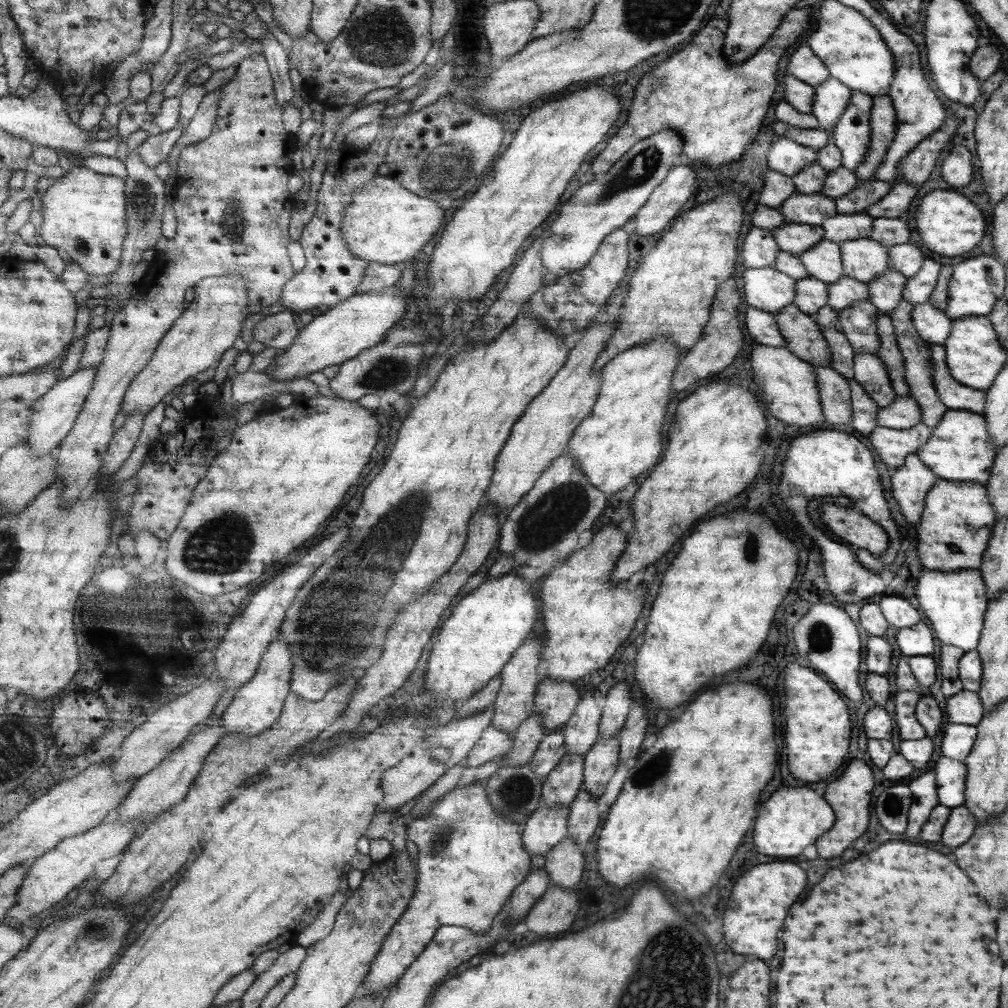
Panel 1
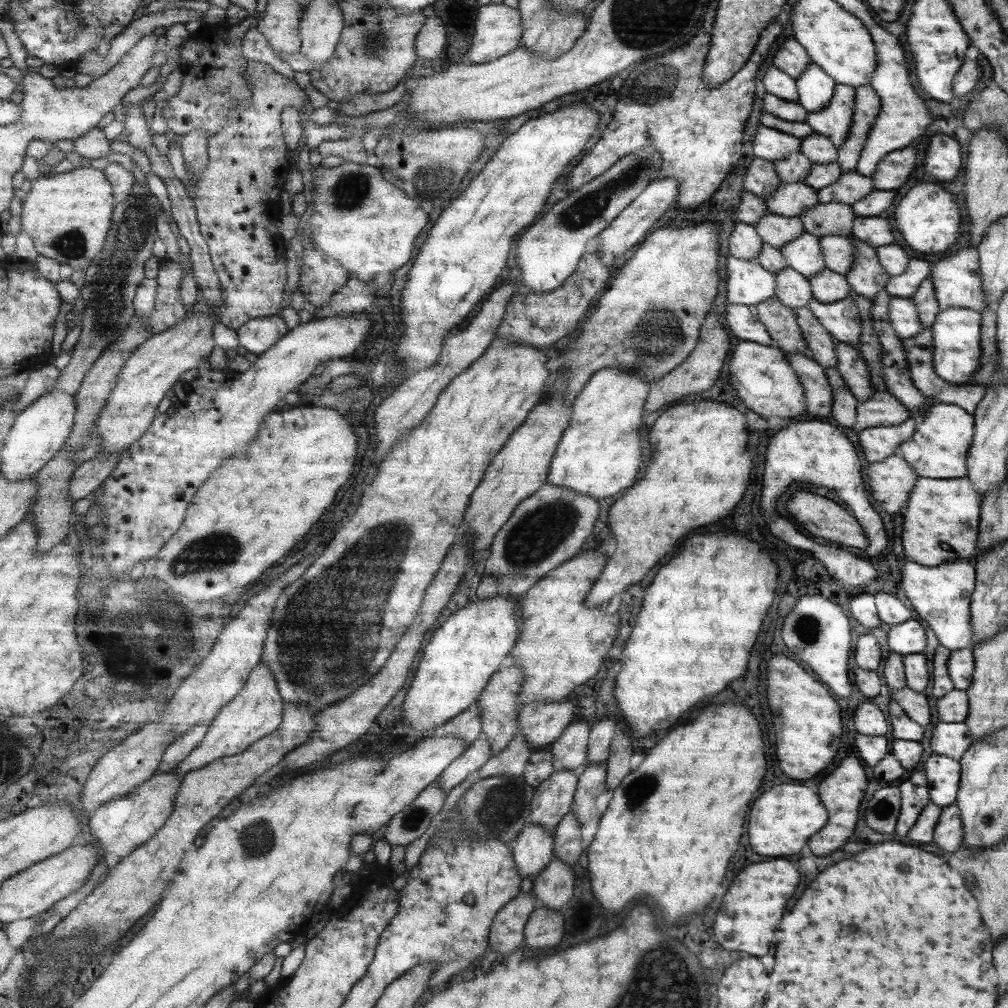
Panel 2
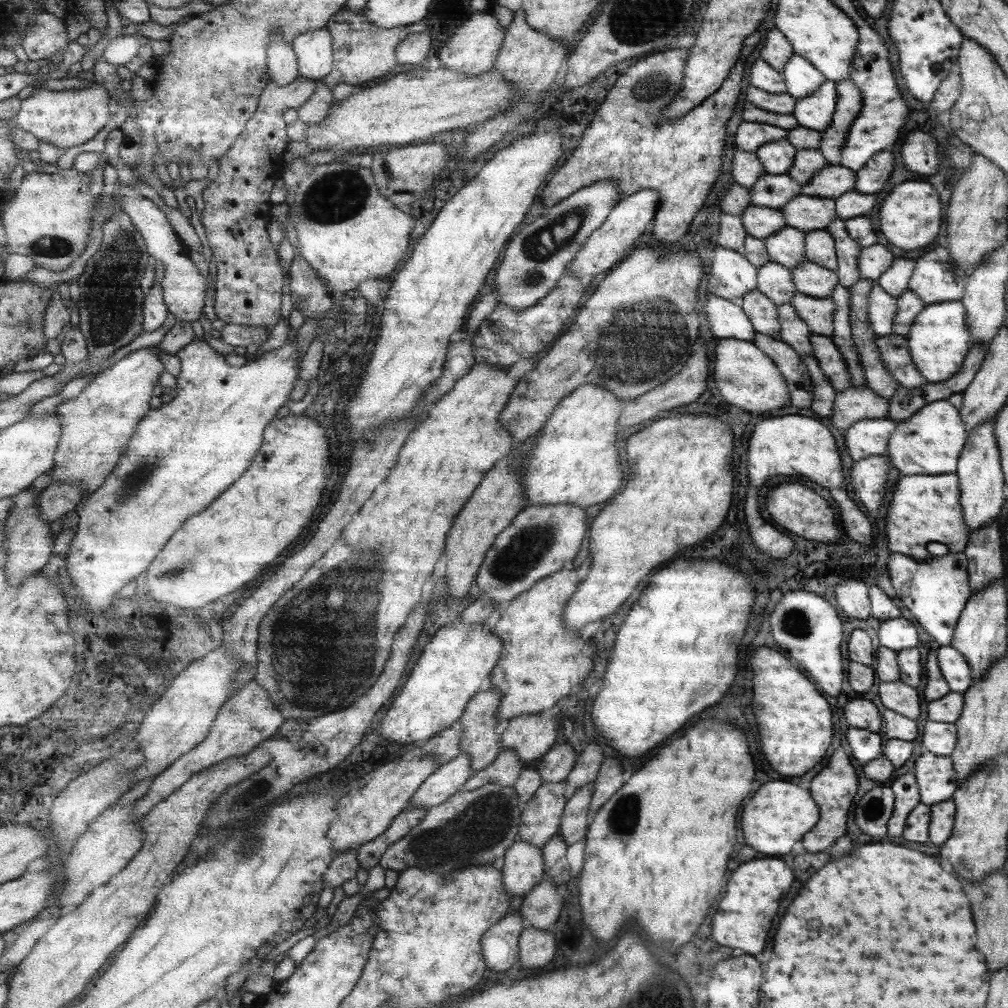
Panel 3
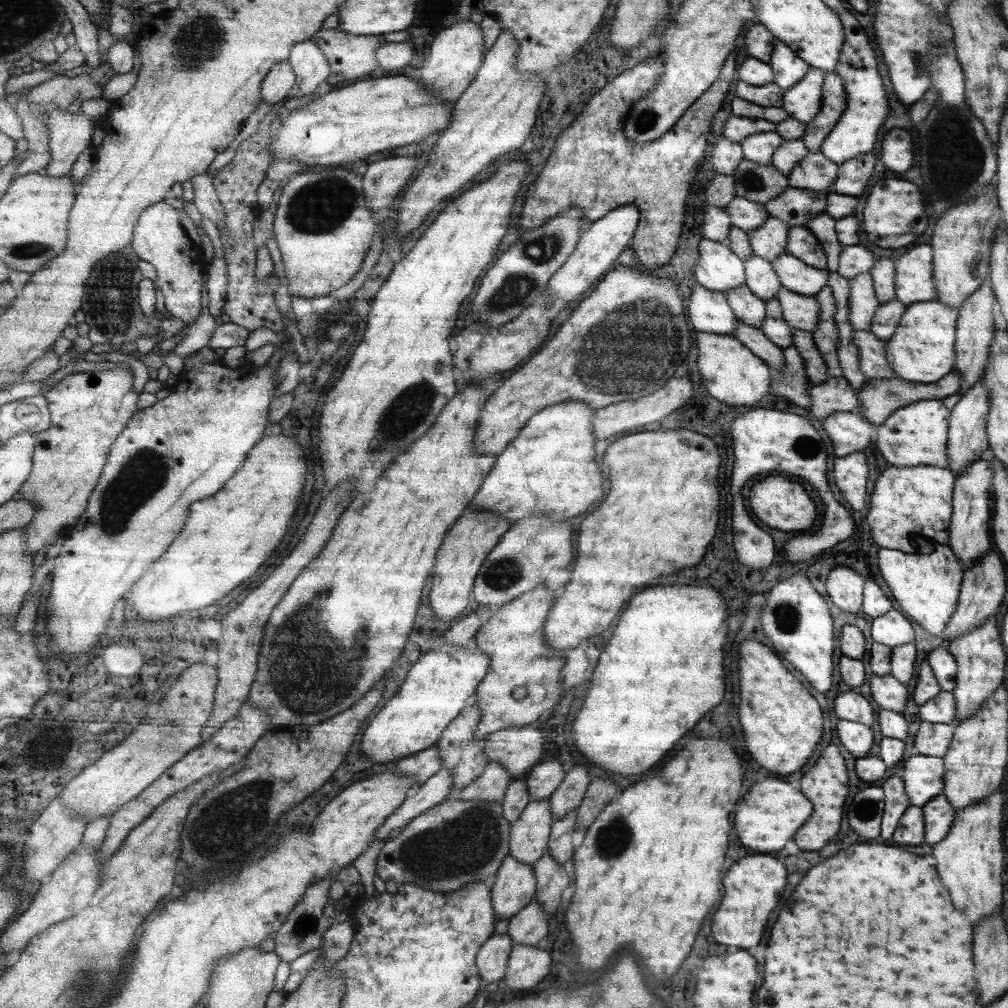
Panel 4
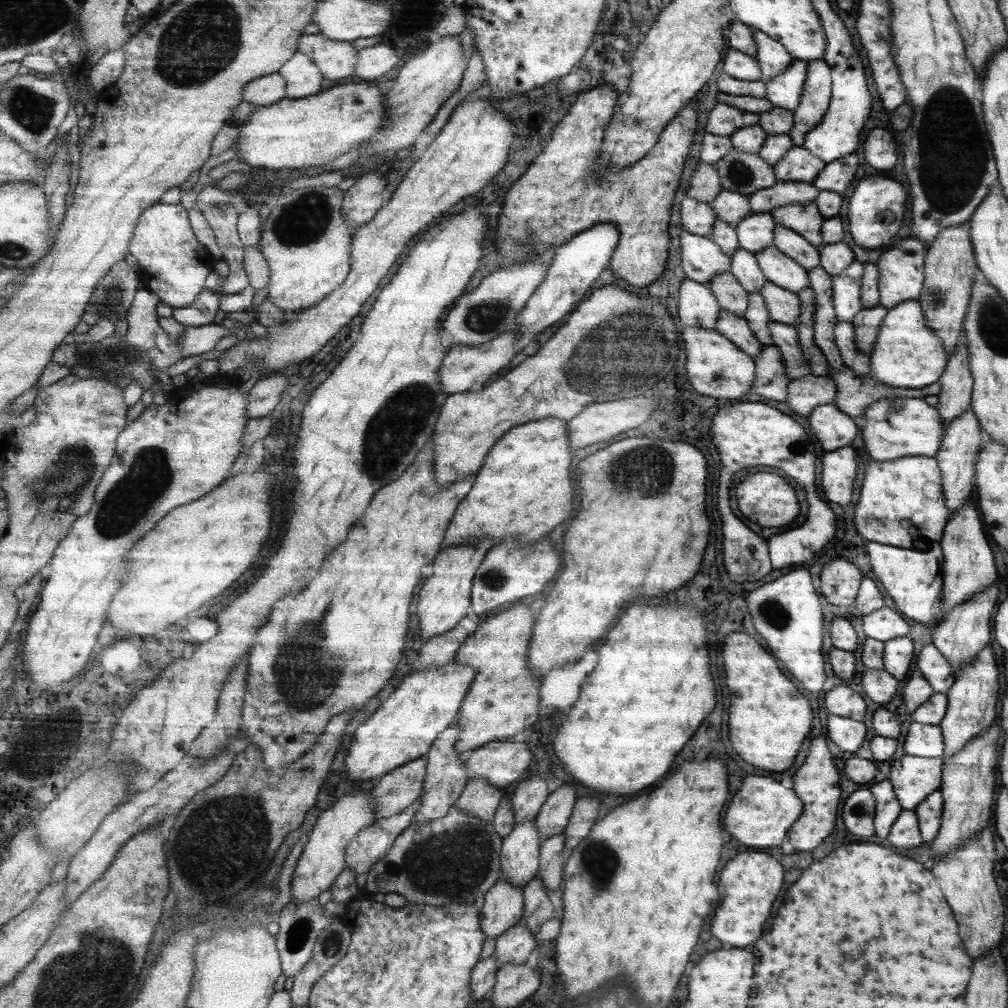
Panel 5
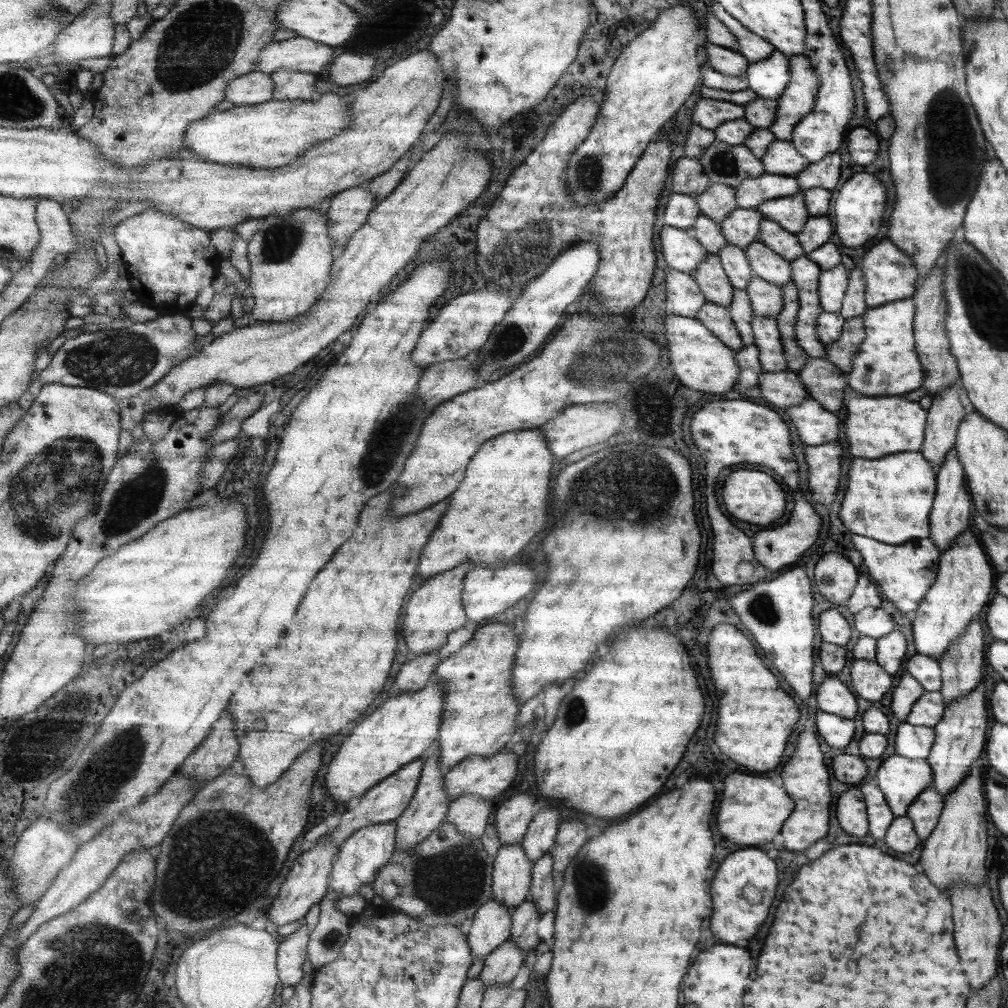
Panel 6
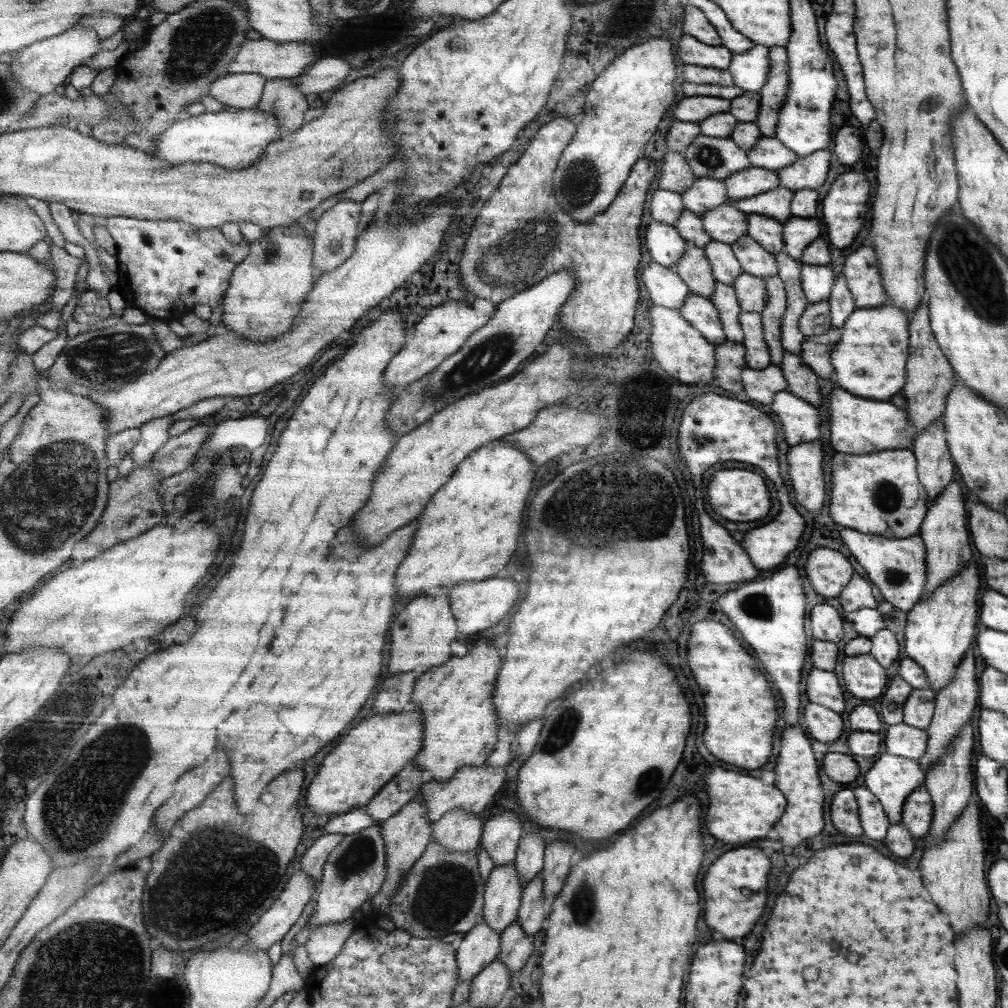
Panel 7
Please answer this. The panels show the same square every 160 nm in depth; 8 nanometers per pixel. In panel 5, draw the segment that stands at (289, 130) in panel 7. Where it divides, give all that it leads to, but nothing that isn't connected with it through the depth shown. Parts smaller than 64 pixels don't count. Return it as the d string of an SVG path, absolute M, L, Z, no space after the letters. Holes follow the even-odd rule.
M297 52L281 70L286 80L286 97L299 99L321 93L326 76L313 58L303 52Z

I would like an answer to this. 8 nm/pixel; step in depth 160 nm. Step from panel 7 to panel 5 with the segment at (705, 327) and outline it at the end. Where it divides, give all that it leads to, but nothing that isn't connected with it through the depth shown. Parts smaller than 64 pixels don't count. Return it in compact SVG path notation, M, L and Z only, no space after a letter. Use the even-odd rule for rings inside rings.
M720 309L715 329L752 358L757 356L763 348L763 345L757 342L748 322L743 317L731 314L727 310Z

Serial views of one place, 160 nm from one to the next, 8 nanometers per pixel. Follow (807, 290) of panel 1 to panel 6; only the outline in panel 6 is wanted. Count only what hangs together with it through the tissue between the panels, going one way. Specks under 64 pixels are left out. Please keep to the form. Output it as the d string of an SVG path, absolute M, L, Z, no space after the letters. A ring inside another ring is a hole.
M726 244L717 252L717 255L720 257L721 267L724 273L728 275L732 287L744 290L754 276L744 250L741 247Z

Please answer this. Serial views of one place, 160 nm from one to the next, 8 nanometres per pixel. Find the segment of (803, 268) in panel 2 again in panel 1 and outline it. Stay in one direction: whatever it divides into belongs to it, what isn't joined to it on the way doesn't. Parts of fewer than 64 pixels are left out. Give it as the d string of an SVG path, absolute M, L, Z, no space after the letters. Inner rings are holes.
M822 240L813 248L797 256L810 276L826 285L837 282L844 276L844 264L837 243Z

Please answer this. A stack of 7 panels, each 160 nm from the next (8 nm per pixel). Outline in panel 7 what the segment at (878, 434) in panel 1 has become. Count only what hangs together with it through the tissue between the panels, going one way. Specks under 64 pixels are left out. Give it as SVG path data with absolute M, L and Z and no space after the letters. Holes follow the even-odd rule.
M787 391L776 392L772 403L766 408L777 416L785 432L785 442L789 446L796 446L819 438L820 420L817 411L814 406L798 396Z

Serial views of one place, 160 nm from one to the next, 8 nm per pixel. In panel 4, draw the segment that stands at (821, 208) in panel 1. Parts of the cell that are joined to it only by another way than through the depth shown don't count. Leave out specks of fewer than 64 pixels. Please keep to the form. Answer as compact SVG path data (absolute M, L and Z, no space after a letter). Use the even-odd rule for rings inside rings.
M745 158L731 174L737 198L749 199L761 205L784 193L790 186L788 178L771 164L765 166Z

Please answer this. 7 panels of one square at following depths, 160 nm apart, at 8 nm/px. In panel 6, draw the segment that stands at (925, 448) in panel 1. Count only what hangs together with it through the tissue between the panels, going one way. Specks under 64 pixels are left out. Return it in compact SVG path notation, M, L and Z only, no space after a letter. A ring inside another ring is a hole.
M851 394L845 401L844 437L856 458L879 459L891 454L919 452L924 445L927 411L906 396L866 397Z

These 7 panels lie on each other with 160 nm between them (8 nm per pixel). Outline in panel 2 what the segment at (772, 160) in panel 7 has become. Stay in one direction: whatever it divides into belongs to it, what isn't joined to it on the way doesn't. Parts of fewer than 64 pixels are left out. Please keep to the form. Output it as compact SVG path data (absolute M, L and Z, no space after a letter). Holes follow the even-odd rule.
M856 171L842 172L841 176L816 191L821 204L837 202L850 207L874 190L872 177L861 176Z

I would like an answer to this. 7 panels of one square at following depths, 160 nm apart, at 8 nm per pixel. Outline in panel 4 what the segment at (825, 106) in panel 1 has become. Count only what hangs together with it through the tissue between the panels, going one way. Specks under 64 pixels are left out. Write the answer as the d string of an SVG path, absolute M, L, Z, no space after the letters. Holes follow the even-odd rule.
M775 40L768 65L772 67L775 83L784 91L796 85L809 70L809 65L795 54L791 48Z

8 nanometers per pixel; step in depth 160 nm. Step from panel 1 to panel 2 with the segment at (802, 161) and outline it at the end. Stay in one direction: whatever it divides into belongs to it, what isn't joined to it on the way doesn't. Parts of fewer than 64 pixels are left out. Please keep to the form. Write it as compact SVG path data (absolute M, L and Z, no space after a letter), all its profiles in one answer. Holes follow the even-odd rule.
M762 125L757 129L752 142L754 156L772 162L786 158L792 152L800 152L800 148L800 139Z

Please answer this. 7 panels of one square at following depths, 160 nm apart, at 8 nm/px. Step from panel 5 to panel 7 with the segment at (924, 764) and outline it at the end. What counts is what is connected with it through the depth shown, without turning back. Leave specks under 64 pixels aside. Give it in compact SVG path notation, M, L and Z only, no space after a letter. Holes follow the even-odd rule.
M884 752L866 772L864 786L879 799L888 822L895 824L899 823L903 816L904 802L909 794L924 784L924 773L919 762Z

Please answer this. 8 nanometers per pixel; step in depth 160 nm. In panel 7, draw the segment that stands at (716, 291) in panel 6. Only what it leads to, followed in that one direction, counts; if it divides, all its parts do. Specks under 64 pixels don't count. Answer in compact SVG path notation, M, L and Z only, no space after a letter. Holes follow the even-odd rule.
M688 244L684 256L673 270L684 279L692 294L711 300L716 288L716 278L712 276L711 264L703 249Z

